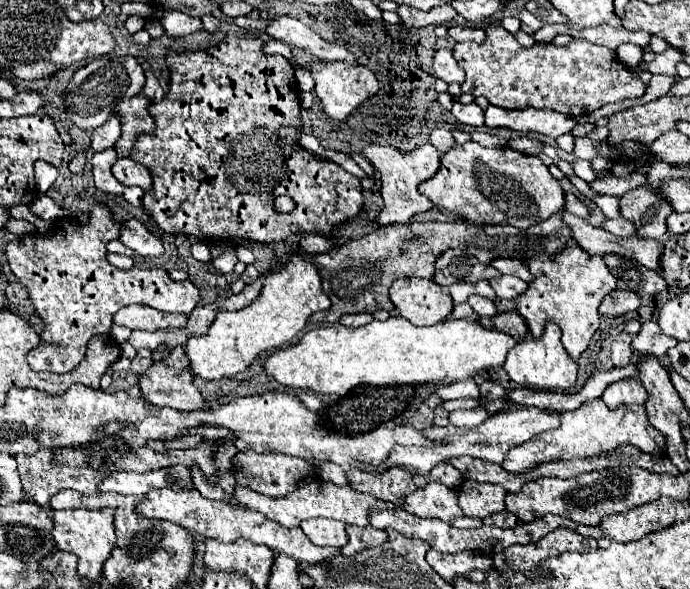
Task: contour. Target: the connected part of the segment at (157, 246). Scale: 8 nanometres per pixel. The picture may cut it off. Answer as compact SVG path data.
M126 219L120 225L120 241L134 249L142 257L160 257L164 253L164 247L158 237L154 237L140 221Z

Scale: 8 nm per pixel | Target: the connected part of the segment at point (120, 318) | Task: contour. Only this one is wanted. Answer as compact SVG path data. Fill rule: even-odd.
M128 305L128 307L120 309L114 317L114 323L124 325L128 329L142 329L142 331L182 327L182 325L186 325L186 321L188 321L188 317L184 317L184 315L160 313L146 305Z

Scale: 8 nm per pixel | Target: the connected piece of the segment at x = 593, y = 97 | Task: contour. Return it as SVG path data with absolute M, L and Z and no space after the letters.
M490 25L484 43L456 43L454 57L466 73L462 93L472 93L474 97L484 95L492 105L502 109L552 109L576 119L608 103L638 99L648 87L608 47L592 45L586 39L576 39L564 47L556 47L554 43L522 47L502 25Z

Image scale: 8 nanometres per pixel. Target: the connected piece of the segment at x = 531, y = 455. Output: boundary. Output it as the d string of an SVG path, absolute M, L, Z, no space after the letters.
M594 399L584 403L580 409L568 411L560 415L562 425L554 431L544 431L536 435L534 439L518 445L508 453L502 467L510 473L522 473L524 469L532 469L538 463L552 461L552 459L564 459L564 457L592 457L600 453L614 451L620 445L636 445L644 453L664 453L666 441L660 431L656 431L648 423L648 413L644 405L620 405L616 409L608 409L602 399Z

